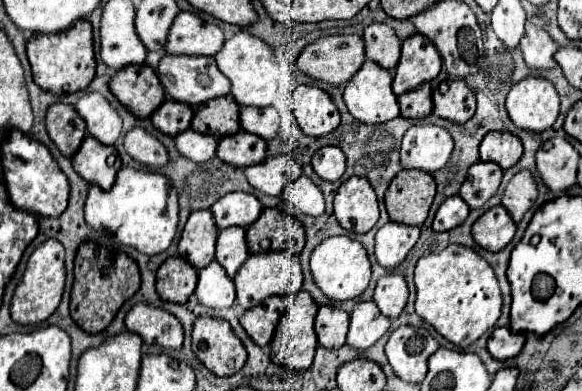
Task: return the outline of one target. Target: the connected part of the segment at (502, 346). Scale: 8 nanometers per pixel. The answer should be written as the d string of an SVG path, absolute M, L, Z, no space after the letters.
M495 328L487 340L487 350L495 360L507 362L521 352L523 342L523 334L513 334L509 328Z

